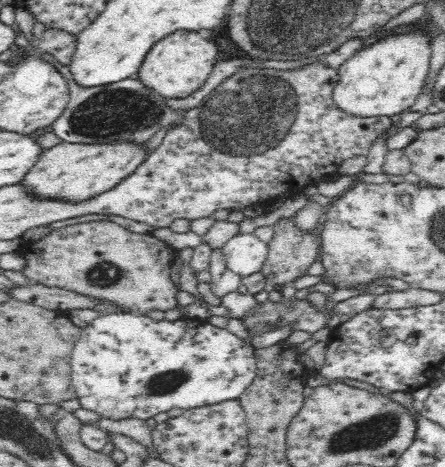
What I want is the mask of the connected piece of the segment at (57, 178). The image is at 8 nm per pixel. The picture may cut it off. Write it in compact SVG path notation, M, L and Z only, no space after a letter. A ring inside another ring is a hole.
M61 142L51 149L42 150L38 162L23 176L19 185L23 186L23 190L31 198L39 198L39 200L61 200L61 202L78 204L79 202L100 196L102 193L113 189L118 183L121 183L122 179L129 177L145 161L145 158L149 154L143 150L143 146L144 144L131 144L129 142L106 144Z

